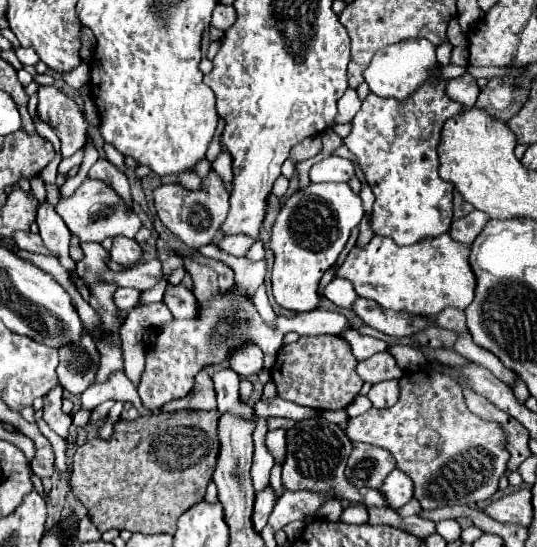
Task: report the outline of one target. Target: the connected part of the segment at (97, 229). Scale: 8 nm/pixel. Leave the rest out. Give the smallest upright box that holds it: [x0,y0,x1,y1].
[56,178,142,242]

